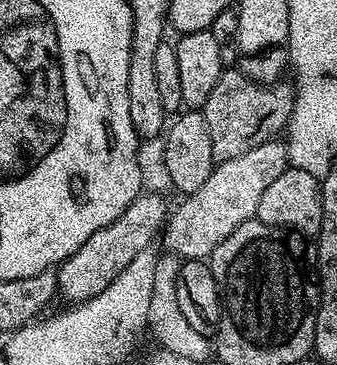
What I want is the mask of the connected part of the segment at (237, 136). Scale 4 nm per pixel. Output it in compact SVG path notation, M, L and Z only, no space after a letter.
M223 71L220 82L216 82L212 94L208 94L208 102L200 110L208 122L215 161L237 158L247 150L252 150L252 146L275 139L290 123L293 105L293 83L257 84L240 71Z

